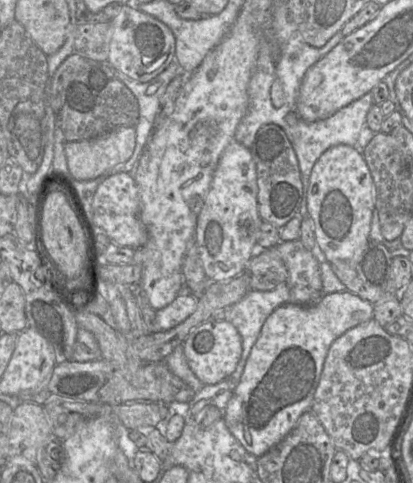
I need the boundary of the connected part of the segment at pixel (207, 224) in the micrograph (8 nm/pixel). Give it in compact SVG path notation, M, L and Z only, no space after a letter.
M233 140L222 152L198 215L195 242L208 279L219 282L246 271L262 223L257 203L257 172L250 148Z

